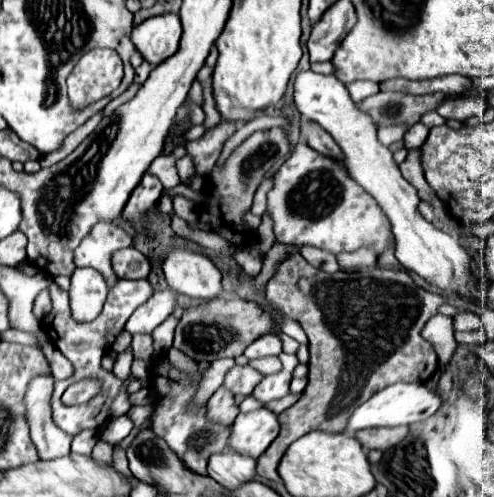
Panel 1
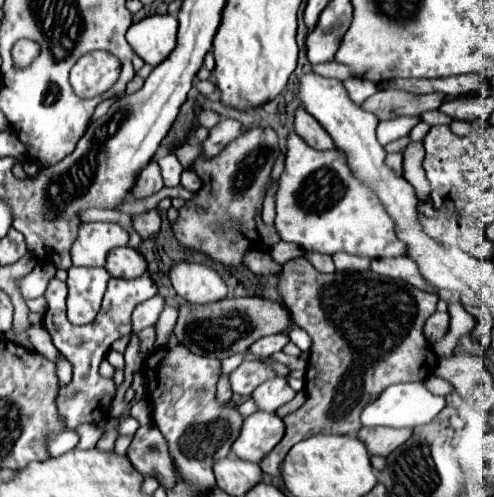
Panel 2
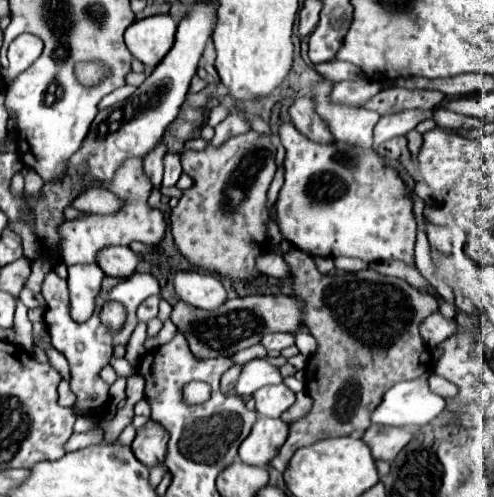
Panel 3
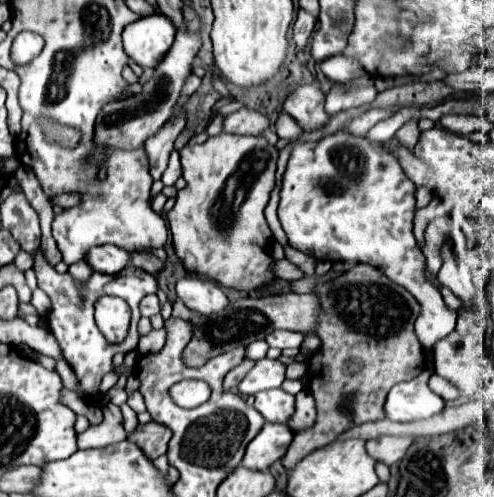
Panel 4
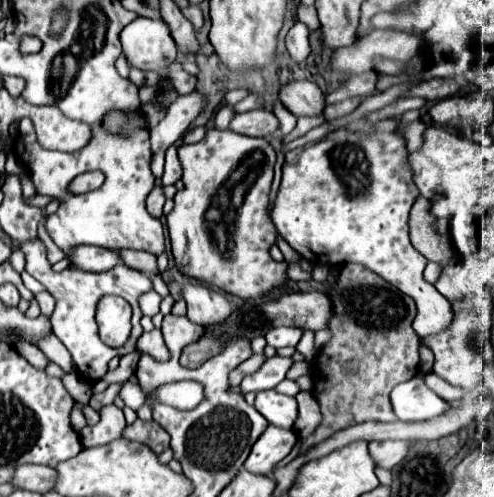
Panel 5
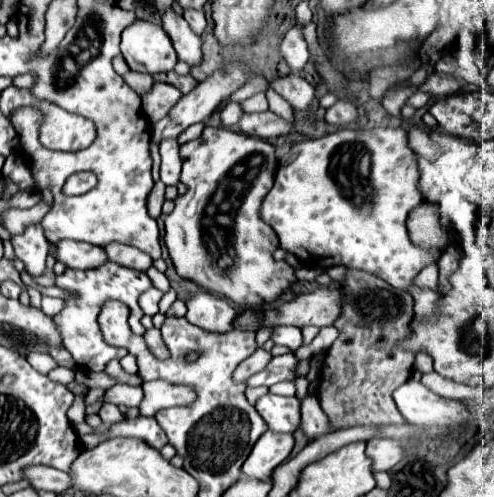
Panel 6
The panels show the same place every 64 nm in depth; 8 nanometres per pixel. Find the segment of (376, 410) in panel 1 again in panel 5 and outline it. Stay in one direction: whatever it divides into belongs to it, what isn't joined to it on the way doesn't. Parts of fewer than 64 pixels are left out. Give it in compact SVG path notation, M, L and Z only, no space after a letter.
M424 374L398 384L390 394L390 402L396 418L404 422L430 420L448 410L448 402L424 384Z

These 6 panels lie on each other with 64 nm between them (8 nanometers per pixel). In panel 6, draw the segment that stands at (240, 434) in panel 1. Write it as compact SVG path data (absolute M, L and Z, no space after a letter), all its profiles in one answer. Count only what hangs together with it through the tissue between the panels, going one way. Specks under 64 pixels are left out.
M264 432L260 440L254 444L250 456L246 458L242 466L242 474L248 478L258 478L258 480L268 480L278 464L282 464L294 448L294 436L284 434L280 436L278 432Z

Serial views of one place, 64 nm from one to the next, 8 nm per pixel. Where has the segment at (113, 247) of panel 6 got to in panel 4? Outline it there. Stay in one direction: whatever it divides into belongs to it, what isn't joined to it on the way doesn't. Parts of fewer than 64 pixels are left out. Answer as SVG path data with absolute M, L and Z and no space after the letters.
M132 252L132 266L134 268L142 268L150 274L156 274L162 268L162 262L152 256L152 254L144 254L144 252Z

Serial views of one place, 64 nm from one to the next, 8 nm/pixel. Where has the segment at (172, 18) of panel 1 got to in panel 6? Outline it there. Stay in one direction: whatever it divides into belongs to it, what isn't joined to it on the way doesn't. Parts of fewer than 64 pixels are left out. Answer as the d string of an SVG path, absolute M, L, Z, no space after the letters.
M134 20L122 32L120 50L130 70L136 72L168 72L178 62L176 50L170 42L170 36L166 36L164 28L146 20Z

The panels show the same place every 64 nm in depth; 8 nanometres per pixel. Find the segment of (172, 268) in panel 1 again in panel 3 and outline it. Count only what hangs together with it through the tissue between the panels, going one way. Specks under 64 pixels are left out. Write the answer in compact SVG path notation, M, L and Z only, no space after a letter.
M178 270L174 274L174 288L180 300L204 310L214 310L226 300L220 278L208 270Z

